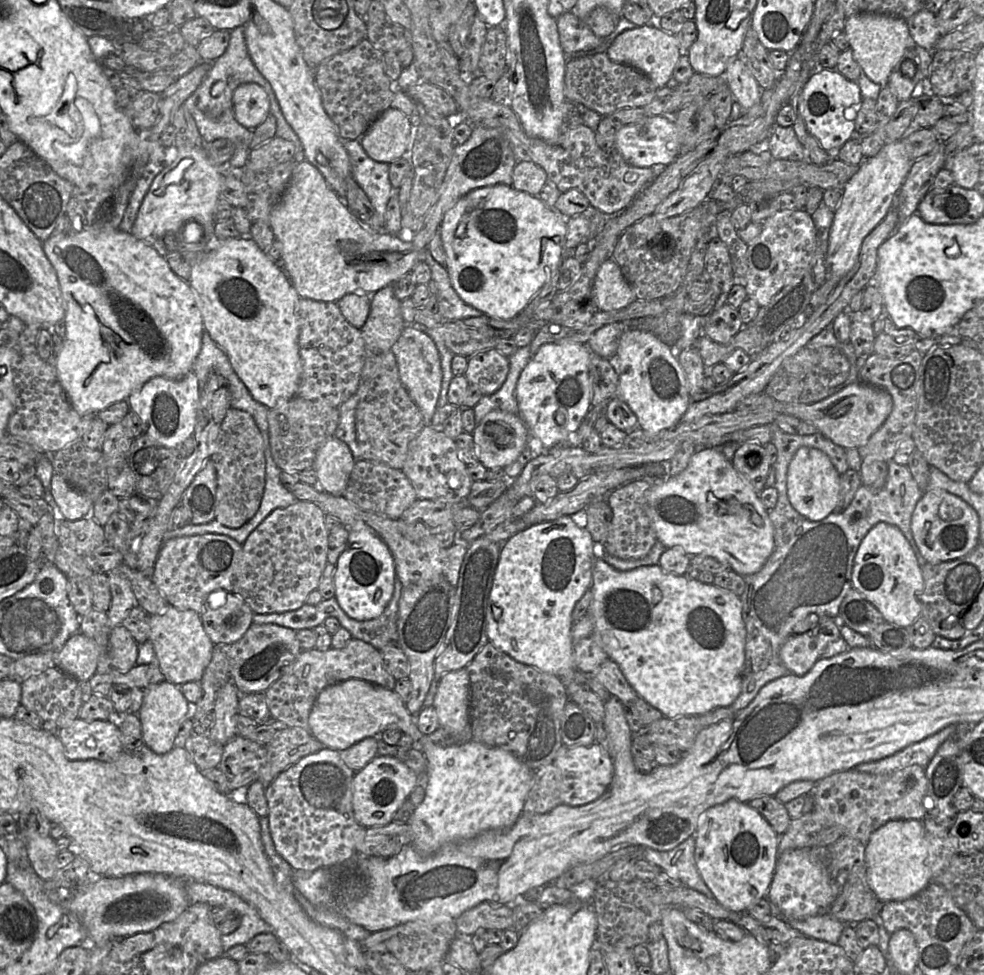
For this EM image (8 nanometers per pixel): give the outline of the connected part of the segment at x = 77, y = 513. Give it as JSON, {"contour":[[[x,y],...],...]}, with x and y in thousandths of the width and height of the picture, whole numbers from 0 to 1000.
{"contour":[[[55,484],[51,499],[53,509],[66,532],[80,533],[92,524],[95,513],[72,499],[62,487]]]}

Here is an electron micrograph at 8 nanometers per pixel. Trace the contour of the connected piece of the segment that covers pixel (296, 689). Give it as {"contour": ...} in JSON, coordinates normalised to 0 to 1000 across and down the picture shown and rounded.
{"contour":[[[358,654],[347,666],[336,664],[331,668],[320,665],[307,667],[288,687],[284,696],[268,710],[275,736],[294,747],[307,747],[315,751],[314,733],[325,710],[354,696],[367,696],[397,708],[403,698],[392,686],[386,668],[366,655]]]}

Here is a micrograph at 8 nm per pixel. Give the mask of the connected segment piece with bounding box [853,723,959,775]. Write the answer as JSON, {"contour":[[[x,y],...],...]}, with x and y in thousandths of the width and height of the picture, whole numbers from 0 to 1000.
{"contour":[[[968,742],[943,757],[894,779],[872,784],[867,789],[887,795],[899,795],[932,784],[942,788],[954,766],[974,748]]]}

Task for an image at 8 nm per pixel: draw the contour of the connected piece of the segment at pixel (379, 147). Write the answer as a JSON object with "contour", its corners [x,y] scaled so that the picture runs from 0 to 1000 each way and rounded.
{"contour":[[[396,110],[377,127],[366,147],[376,162],[396,168],[414,155],[418,137],[417,120]]]}

